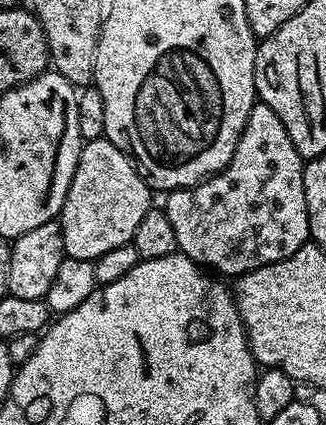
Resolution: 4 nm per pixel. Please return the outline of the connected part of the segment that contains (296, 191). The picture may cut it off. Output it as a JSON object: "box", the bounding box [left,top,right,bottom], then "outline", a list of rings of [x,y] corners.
{"box":[162,103,310,279],"outline":[[[262,103],[253,105],[228,166],[199,185],[173,189],[167,194],[168,202],[163,202],[162,208],[170,219],[170,227],[174,227],[177,250],[197,265],[217,269],[212,270],[217,274],[229,273],[232,279],[294,255],[298,247],[310,241],[304,190],[305,164],[305,158],[301,157],[294,143],[290,143],[282,119]]]}

